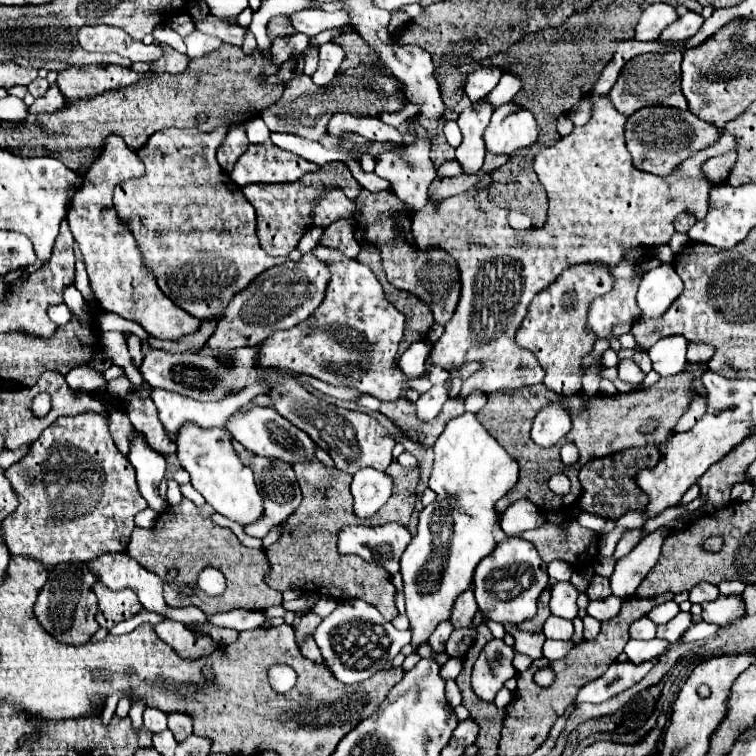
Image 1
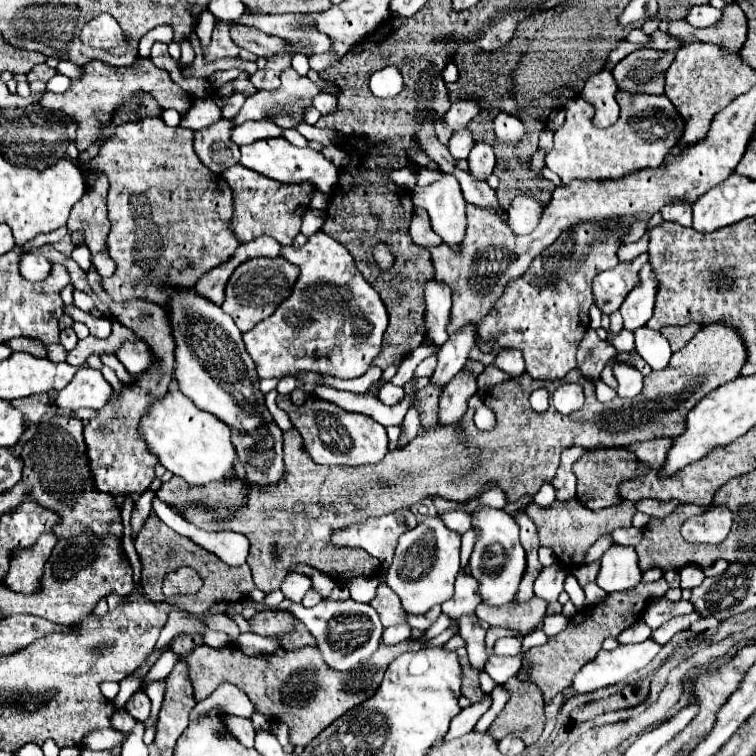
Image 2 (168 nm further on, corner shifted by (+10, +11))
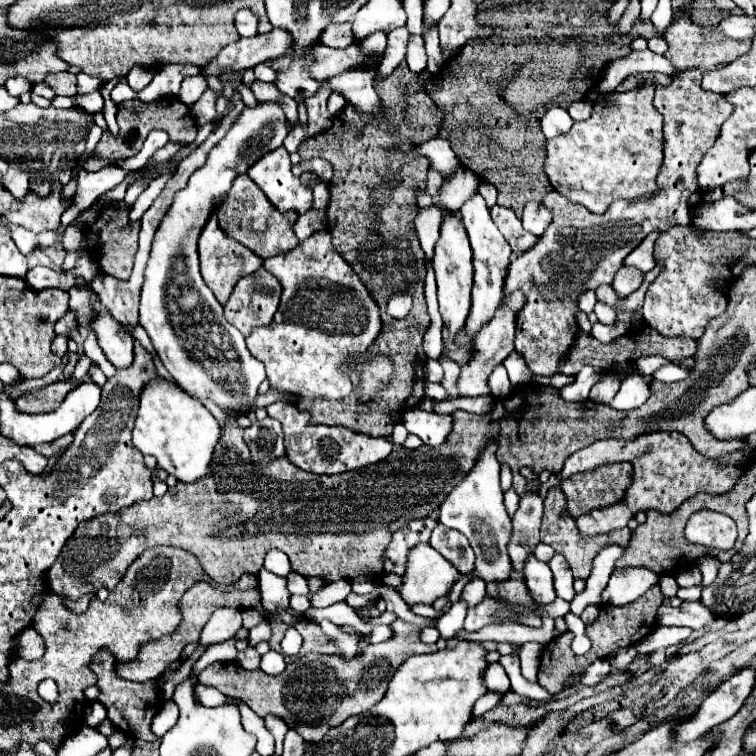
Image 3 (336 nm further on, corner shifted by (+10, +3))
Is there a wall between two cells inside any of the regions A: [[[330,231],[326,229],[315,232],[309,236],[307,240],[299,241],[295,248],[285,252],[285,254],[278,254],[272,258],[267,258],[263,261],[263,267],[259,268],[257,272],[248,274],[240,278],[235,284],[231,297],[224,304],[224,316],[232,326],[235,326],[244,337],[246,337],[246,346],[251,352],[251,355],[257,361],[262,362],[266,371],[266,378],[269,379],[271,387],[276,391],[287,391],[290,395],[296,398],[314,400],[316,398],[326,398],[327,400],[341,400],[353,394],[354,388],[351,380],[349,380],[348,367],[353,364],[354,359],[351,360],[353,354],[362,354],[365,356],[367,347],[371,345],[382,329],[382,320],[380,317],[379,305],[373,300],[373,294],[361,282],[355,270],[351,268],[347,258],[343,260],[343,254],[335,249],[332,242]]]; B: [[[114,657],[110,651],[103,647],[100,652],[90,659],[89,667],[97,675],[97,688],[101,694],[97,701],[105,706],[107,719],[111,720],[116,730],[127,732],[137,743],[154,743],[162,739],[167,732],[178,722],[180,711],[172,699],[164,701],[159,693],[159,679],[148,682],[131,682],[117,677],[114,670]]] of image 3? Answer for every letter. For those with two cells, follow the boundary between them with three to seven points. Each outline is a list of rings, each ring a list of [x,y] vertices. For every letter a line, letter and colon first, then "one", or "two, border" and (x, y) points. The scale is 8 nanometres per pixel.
A: two, border (261, 267), (280, 283), (280, 298), (272, 320), (267, 325), (256, 326), (248, 337)
B: two, border (164, 701), (150, 720), (150, 729), (158, 738)

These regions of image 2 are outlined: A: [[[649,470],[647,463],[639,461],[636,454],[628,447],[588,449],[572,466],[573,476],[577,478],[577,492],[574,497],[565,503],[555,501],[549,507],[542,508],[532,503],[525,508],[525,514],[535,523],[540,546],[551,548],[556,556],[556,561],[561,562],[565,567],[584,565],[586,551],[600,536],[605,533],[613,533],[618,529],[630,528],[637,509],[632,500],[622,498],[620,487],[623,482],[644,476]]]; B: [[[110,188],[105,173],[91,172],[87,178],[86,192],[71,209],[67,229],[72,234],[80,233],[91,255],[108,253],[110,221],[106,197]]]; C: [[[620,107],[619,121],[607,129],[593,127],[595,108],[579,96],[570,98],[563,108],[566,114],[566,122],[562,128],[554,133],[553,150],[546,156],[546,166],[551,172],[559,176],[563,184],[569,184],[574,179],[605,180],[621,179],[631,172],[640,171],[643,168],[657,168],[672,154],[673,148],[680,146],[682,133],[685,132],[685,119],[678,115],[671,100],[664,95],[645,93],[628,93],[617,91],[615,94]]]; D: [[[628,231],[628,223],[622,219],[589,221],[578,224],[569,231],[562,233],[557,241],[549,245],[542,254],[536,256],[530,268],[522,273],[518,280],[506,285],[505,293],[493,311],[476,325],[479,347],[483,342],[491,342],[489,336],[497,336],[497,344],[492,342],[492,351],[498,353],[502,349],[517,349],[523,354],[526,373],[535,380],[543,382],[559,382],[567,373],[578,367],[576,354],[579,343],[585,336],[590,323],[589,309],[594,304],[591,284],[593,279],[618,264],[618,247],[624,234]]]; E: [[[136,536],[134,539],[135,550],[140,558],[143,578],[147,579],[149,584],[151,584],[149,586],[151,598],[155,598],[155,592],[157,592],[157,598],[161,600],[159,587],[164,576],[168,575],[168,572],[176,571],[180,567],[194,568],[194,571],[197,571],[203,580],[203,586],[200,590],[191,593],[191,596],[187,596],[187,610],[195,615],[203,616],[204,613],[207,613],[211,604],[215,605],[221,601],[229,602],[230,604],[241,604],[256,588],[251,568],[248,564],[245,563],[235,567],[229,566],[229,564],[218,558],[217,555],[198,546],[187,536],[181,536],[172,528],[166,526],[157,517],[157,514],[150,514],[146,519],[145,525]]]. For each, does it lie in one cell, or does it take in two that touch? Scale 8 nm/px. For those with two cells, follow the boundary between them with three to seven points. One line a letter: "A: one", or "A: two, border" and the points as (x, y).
A: two, border (574, 497), (593, 510), (615, 505), (624, 499)
B: one
C: one
D: one
E: one

